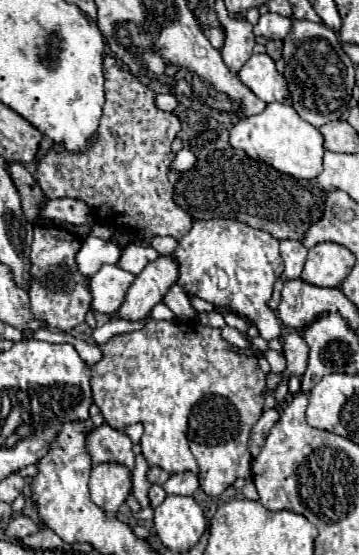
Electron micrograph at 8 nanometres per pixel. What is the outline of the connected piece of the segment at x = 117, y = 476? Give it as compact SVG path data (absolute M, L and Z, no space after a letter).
M101 463L91 469L89 493L97 507L115 513L131 493L129 469L119 463Z

